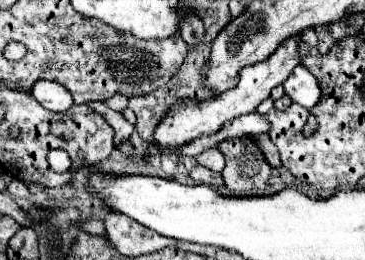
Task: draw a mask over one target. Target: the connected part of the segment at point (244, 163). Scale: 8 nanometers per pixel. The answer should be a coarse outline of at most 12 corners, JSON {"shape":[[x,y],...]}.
{"shape":[[249,137],[223,141],[231,197],[265,195],[271,167]]}

